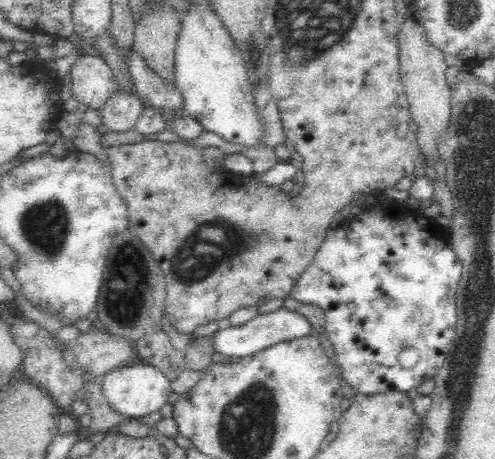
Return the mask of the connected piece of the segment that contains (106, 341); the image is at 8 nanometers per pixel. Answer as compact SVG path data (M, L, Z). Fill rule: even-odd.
M91 326L76 338L72 349L78 366L97 379L120 365L139 360L130 340Z

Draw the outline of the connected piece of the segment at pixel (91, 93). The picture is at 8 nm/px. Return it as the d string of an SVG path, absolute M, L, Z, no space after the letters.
M83 53L77 62L70 68L72 92L77 102L82 102L87 108L92 110L99 110L104 106L104 102L116 92L117 80L112 73L112 70L106 64L101 56L85 56Z

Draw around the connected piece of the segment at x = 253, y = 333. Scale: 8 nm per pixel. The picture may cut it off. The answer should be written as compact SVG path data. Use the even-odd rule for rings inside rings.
M282 308L274 310L274 312L266 312L266 314L258 313L256 318L252 318L250 322L246 322L242 326L228 328L228 330L220 330L211 334L211 338L214 350L220 352L222 357L229 356L232 359L239 359L253 356L260 350L265 350L277 343L308 336L310 332L312 332L312 327L310 327L308 319L296 311L288 311Z

